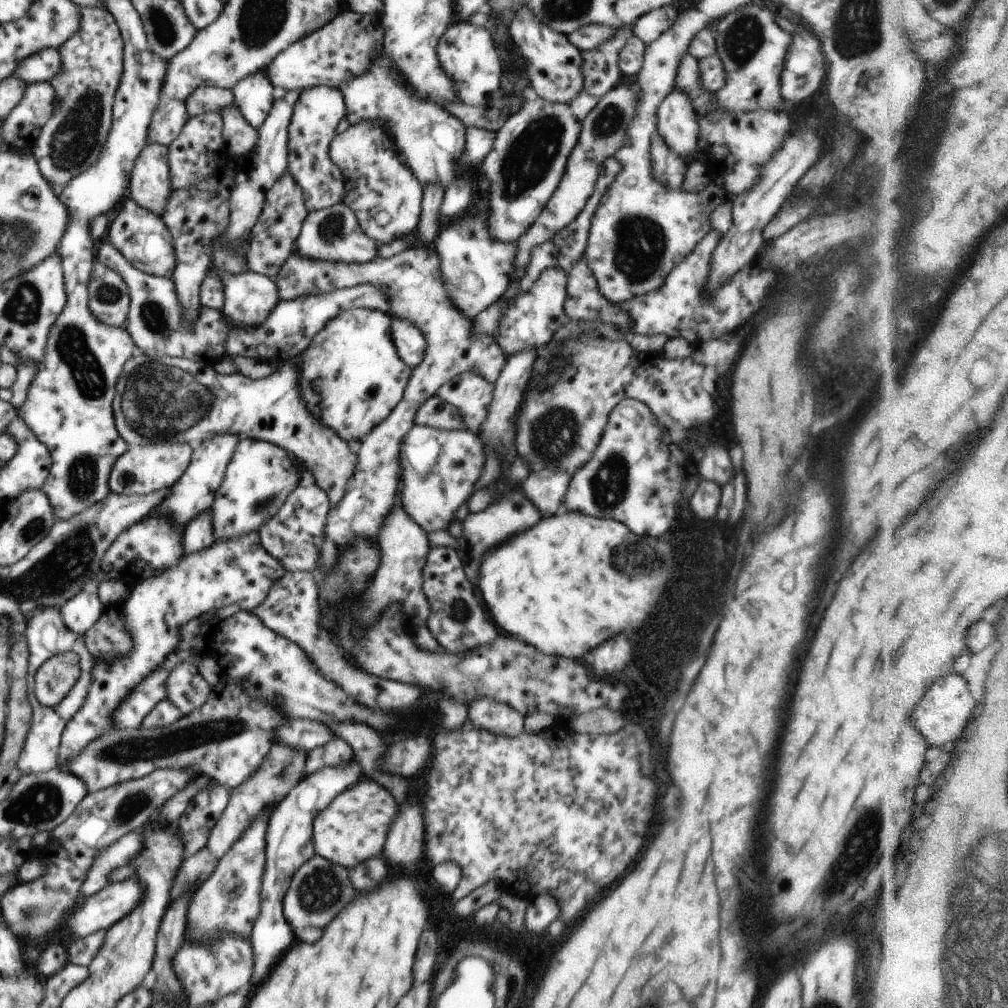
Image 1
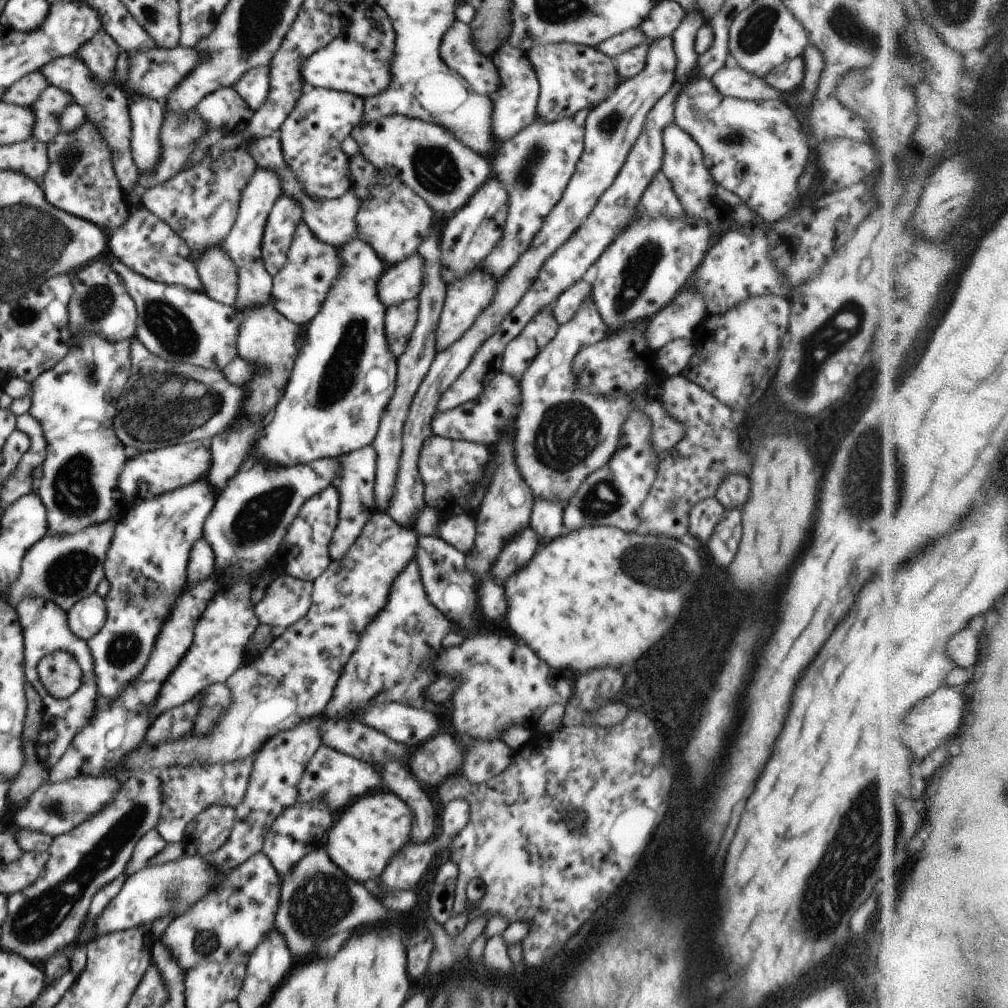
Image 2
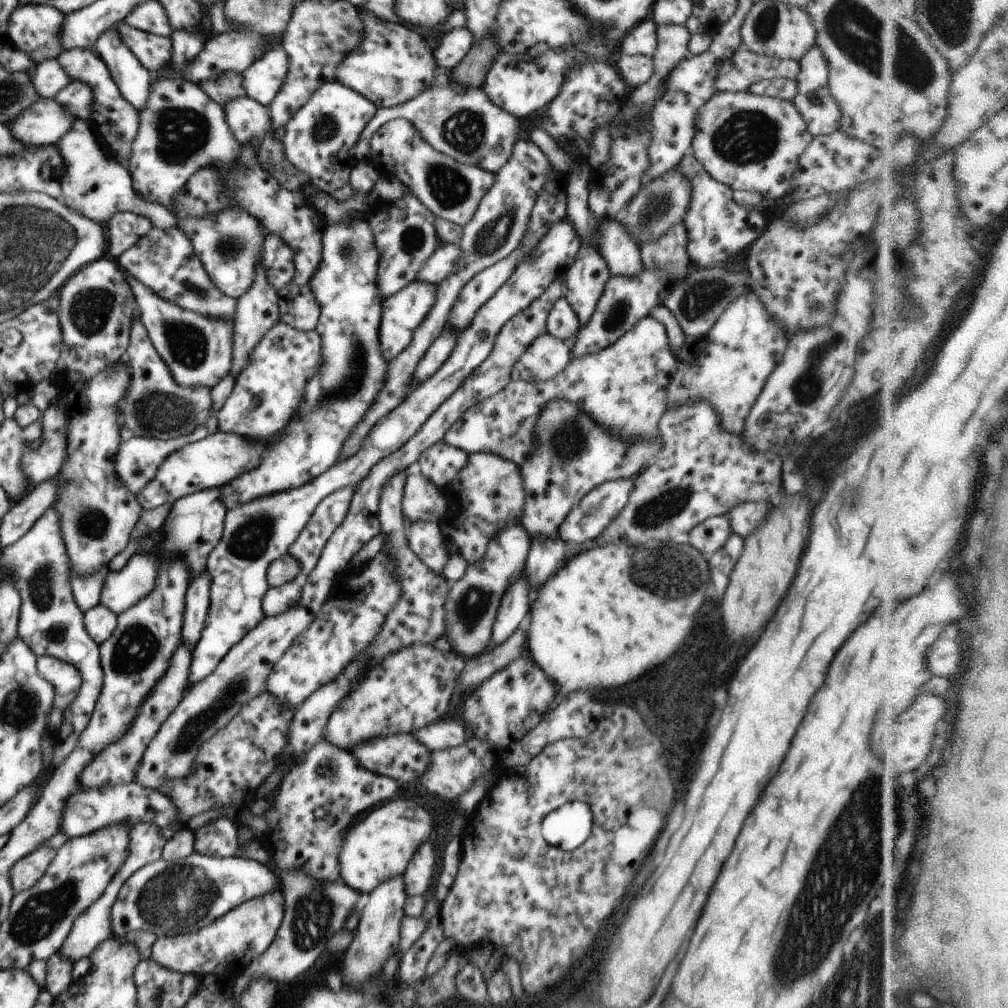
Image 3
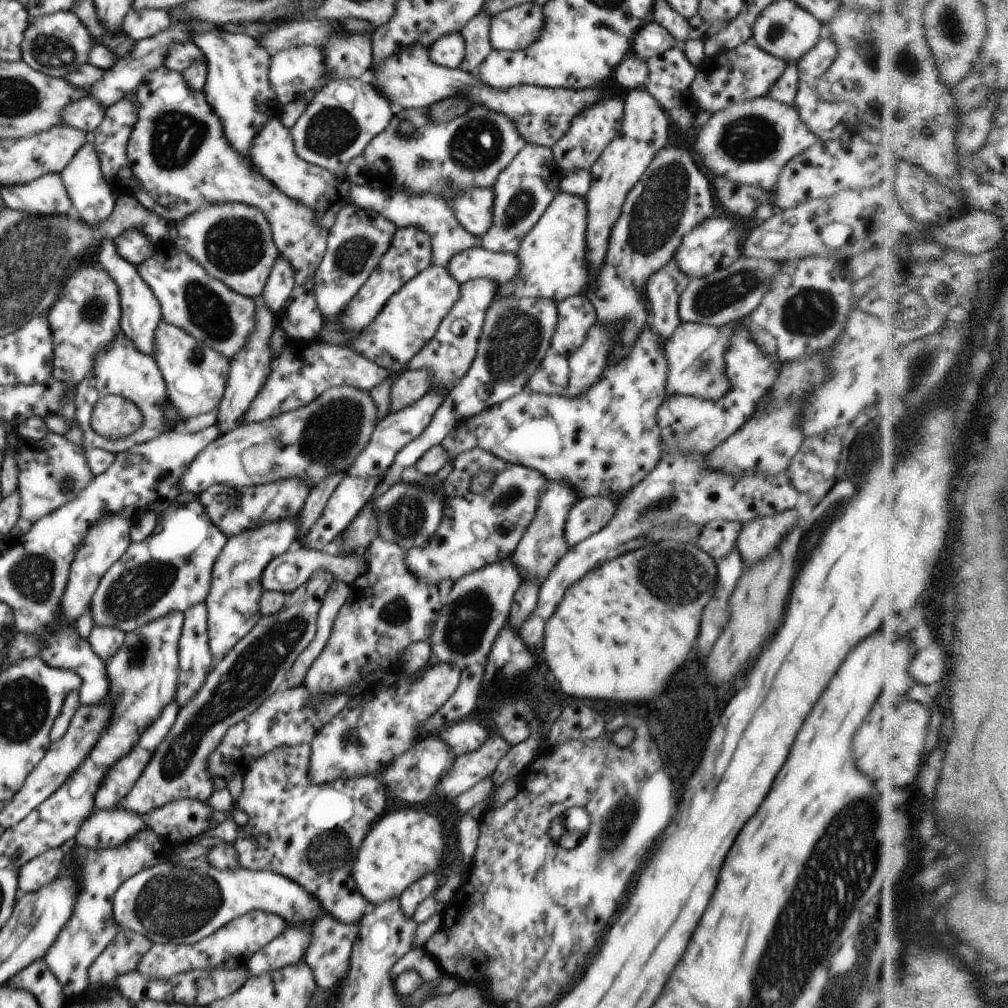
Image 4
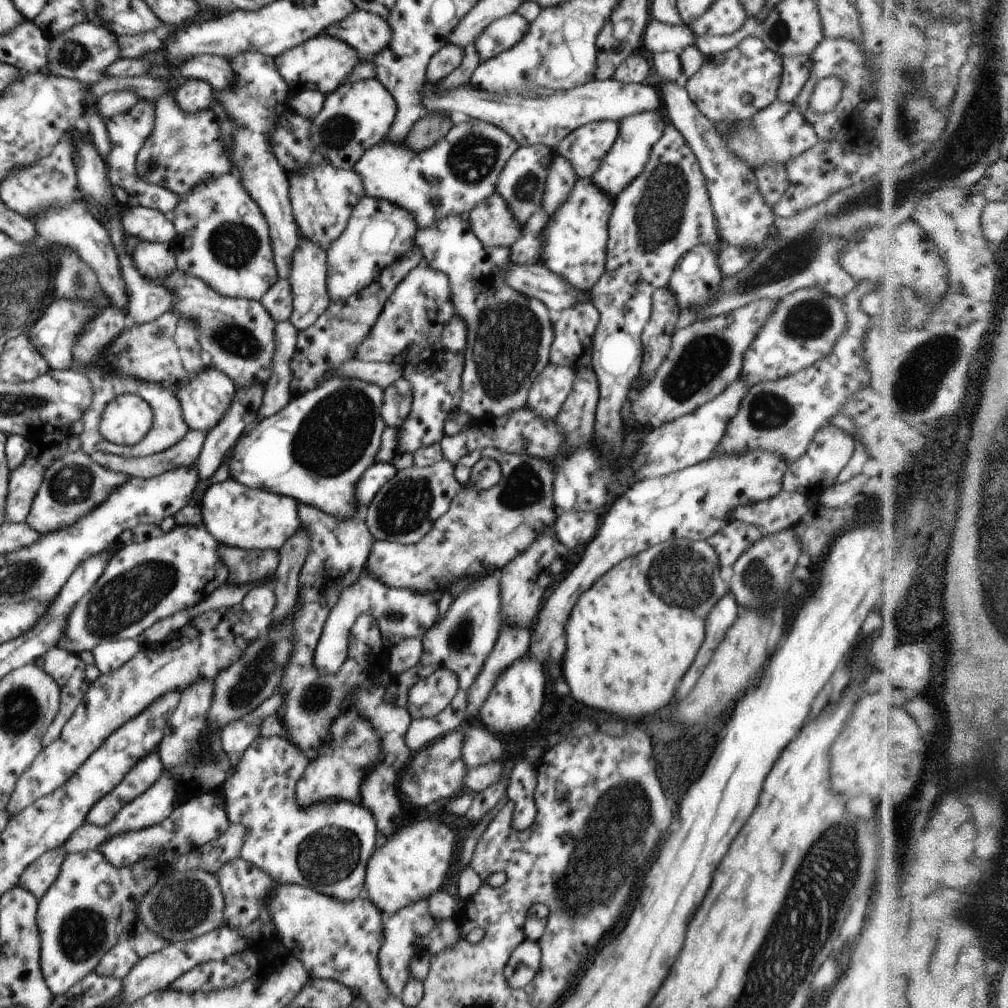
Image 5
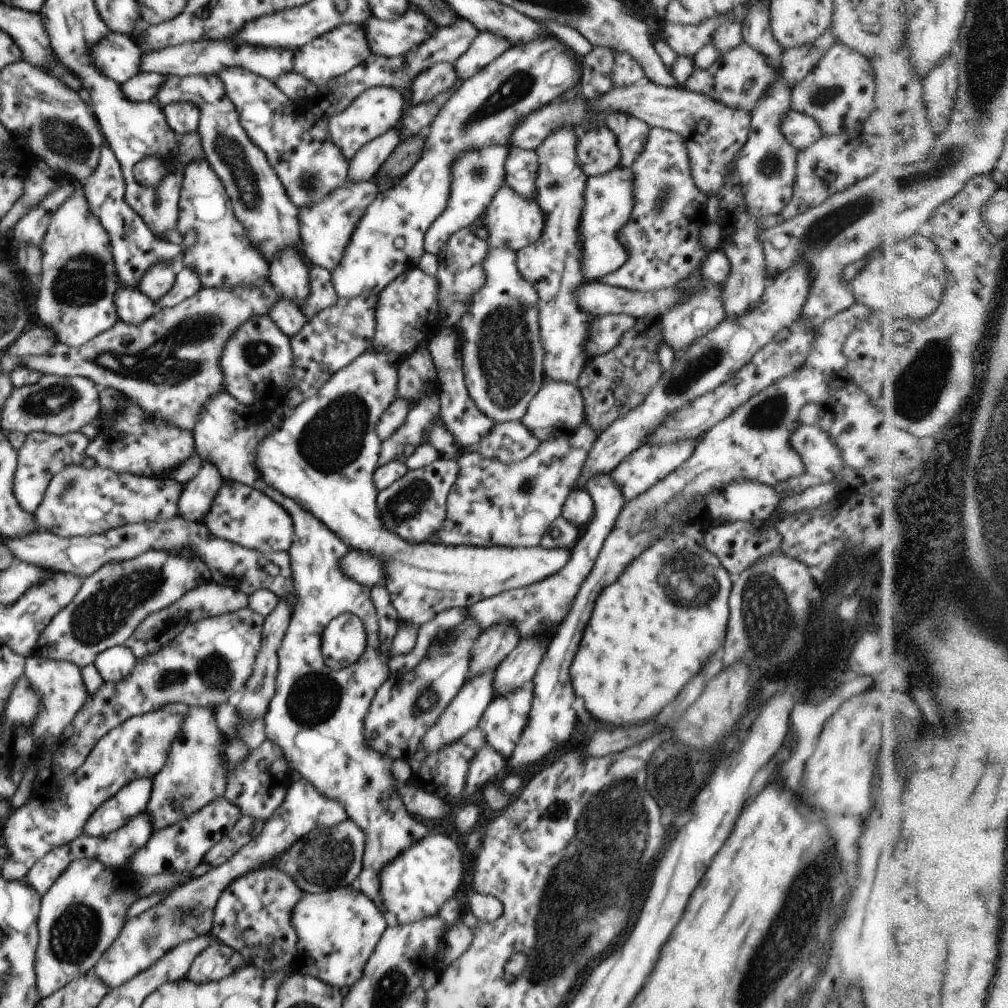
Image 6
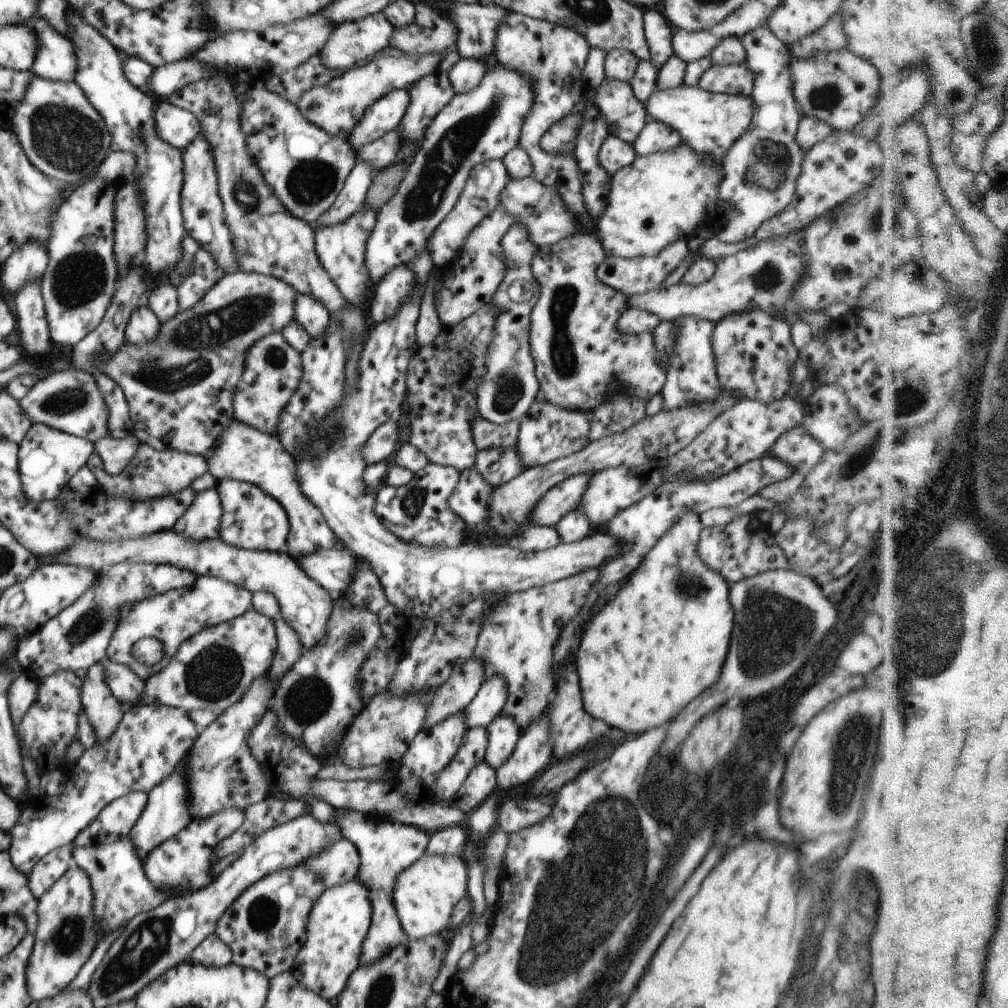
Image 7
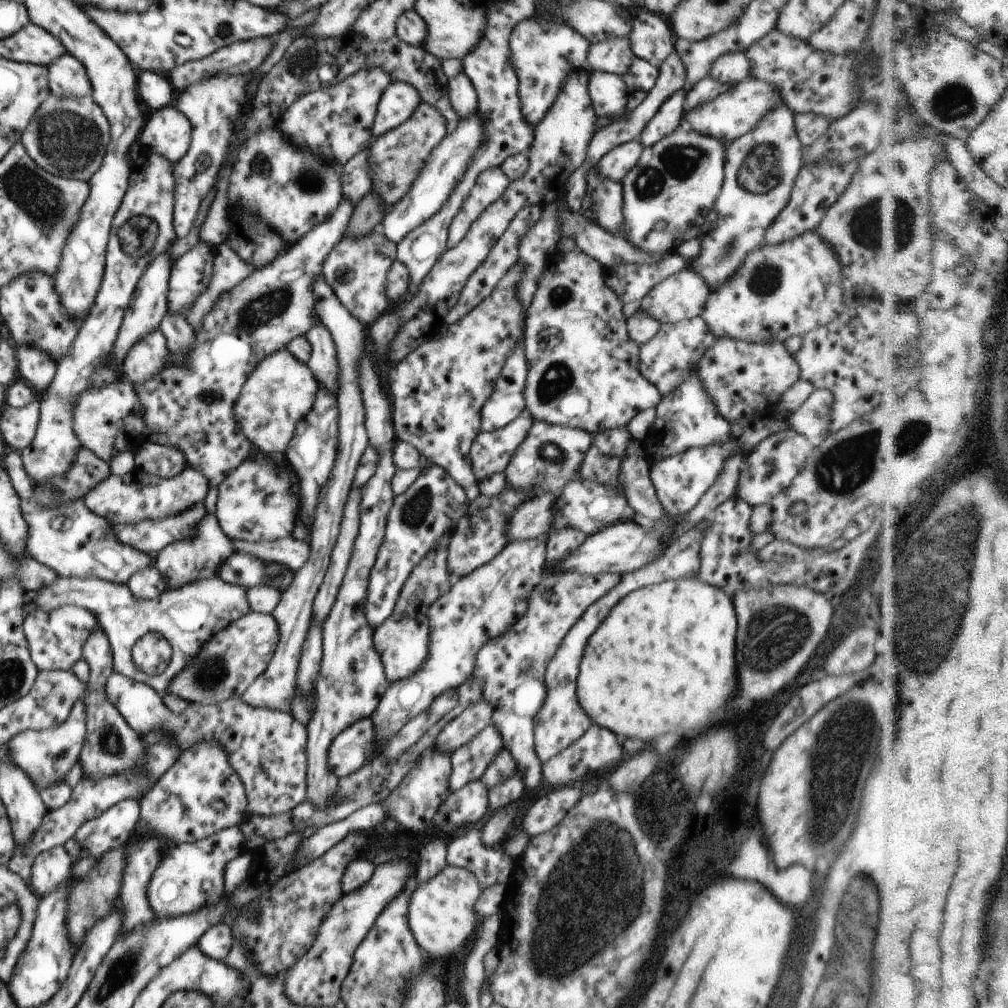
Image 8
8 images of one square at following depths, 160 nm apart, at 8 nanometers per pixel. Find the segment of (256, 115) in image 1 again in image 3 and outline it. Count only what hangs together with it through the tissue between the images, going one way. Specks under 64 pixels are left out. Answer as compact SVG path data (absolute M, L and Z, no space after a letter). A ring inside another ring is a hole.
M276 47L266 51L249 69L240 73L248 98L269 106L288 76L288 56L284 47Z

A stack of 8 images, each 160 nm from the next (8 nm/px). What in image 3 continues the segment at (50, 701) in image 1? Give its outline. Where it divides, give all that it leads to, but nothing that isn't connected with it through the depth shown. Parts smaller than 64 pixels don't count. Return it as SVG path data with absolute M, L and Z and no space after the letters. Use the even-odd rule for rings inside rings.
M48 655L38 658L37 669L55 688L55 699L48 714L48 726L54 735L66 719L64 712L78 694L81 676L75 666Z

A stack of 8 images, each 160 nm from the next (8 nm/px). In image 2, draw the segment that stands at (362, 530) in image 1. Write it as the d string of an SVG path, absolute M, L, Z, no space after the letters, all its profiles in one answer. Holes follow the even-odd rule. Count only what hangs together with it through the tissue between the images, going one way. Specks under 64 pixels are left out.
M302 220L296 225L296 230L287 252L287 261L277 275L273 276L271 290L271 304L288 320L301 326L308 326L309 322L318 314L321 304L325 301L327 292L333 280L339 275L341 259L332 245L316 238L309 226Z

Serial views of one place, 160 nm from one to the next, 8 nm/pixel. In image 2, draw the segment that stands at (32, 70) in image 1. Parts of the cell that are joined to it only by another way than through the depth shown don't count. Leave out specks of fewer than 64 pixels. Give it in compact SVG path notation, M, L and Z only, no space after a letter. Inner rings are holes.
M66 55L52 59L41 68L40 72L44 73L45 79L48 79L50 85L69 92L74 102L83 108L86 119L98 128L98 132L109 146L113 169L124 192L128 194L138 190L136 186L139 168L134 162L131 147L133 126L127 96L120 86L114 83L95 81L90 69L78 55Z

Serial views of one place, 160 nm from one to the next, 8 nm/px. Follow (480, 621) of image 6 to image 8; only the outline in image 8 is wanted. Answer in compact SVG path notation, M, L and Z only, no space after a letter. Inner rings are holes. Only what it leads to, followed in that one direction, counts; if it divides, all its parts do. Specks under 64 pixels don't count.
M564 573L550 588L535 588L527 611L504 634L482 645L476 655L472 676L483 684L483 698L493 708L492 722L501 734L503 746L512 755L522 774L526 796L537 795L544 787L542 762L535 751L534 719L547 695L544 682L547 664L562 639L578 619L599 598L621 581L621 575Z

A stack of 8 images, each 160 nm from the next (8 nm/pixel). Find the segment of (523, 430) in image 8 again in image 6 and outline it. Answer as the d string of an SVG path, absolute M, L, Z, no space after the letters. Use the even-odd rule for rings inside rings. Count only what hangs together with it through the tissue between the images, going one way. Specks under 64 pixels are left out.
M444 327L437 335L433 336L433 340L429 342L427 348L431 352L437 372L437 385L440 391L439 405L441 406L439 416L443 420L443 425L454 435L455 440L462 447L465 447L478 444L481 438L489 435L498 423L478 410L473 398L470 398L468 394L460 346L458 330L452 327Z

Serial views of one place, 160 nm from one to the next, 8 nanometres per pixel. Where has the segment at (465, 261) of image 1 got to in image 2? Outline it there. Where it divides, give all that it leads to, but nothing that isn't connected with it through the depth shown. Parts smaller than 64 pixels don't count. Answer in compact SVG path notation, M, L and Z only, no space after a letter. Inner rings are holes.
M474 270L472 274L457 279L448 285L445 303L439 316L439 323L435 330L435 352L441 353L450 348L474 324L474 320L482 314L482 310L493 302L498 282L491 274L482 270Z

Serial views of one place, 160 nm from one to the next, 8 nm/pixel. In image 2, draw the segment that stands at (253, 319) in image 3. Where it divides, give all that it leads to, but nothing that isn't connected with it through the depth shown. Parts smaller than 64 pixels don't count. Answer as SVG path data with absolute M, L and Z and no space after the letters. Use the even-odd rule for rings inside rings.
M258 167L251 175L248 186L242 191L239 211L234 226L229 235L223 240L223 249L234 261L238 271L238 292L235 308L238 312L248 311L255 307L263 307L271 302L273 277L268 274L264 266L261 253L261 242L267 220L274 203L281 195L279 176L265 167Z

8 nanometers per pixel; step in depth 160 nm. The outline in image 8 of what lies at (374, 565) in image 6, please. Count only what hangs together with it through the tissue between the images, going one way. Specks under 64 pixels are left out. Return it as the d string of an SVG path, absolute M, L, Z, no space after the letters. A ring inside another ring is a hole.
M288 537L275 541L235 540L232 542L234 552L244 553L256 557L264 562L280 563L288 566L291 572L296 573L308 560L310 554L309 541Z

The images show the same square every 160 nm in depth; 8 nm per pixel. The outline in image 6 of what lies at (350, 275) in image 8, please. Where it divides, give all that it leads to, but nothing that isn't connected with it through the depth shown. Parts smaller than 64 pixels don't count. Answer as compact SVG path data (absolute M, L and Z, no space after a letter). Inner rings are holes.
M347 180L323 201L311 203L310 207L298 207L301 250L312 264L328 269L332 274L342 260L346 245L350 242L358 221L368 205L374 202L379 191L380 188L374 181L355 183Z

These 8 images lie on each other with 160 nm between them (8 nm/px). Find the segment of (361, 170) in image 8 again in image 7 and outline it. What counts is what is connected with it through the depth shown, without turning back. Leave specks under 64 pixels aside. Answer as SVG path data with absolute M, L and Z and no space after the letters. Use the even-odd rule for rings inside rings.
M396 128L383 134L376 141L364 145L355 153L355 160L358 163L368 163L374 172L378 172L396 162L400 147L401 135Z

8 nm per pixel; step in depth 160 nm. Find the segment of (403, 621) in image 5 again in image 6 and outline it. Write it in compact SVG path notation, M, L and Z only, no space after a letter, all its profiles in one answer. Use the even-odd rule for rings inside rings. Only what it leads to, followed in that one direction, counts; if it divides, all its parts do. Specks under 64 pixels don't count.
M342 613L326 625L321 638L321 653L327 666L337 671L354 664L362 656L366 643L362 619L352 613Z

